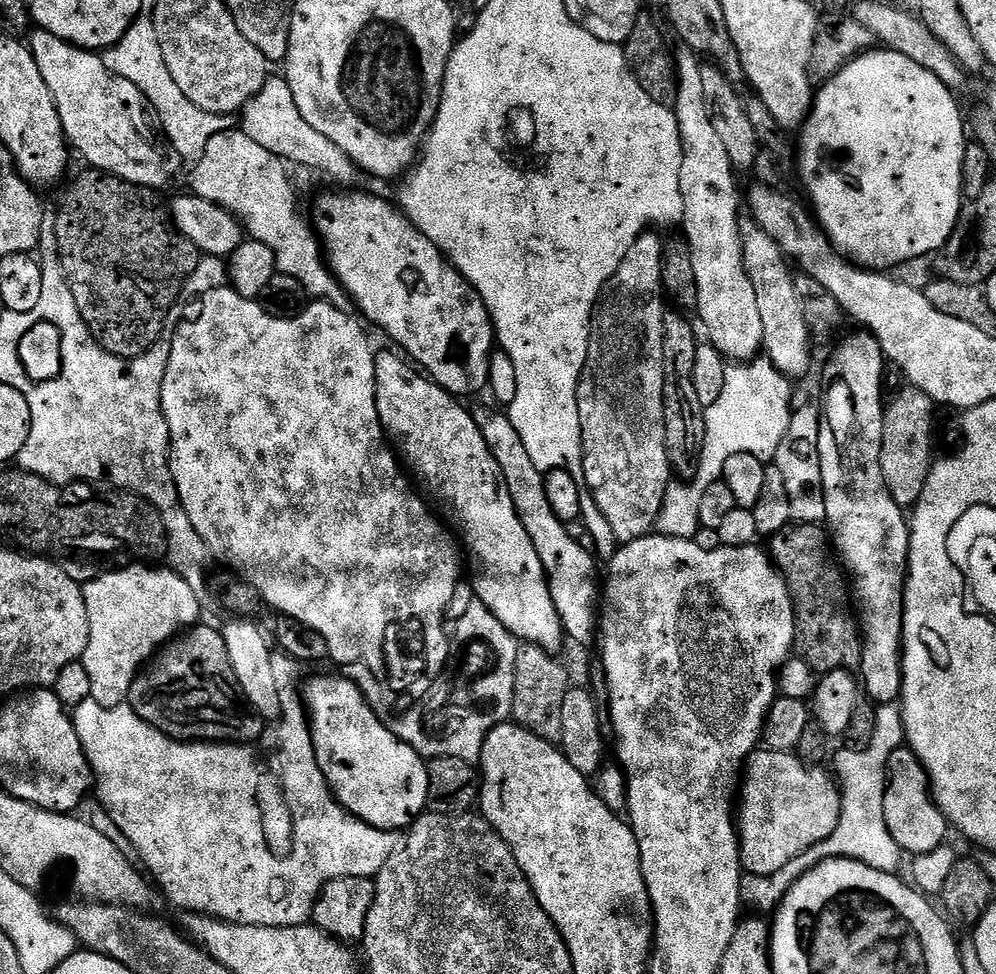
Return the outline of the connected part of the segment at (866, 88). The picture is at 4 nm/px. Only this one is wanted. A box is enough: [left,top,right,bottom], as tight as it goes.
[798,50,966,270]

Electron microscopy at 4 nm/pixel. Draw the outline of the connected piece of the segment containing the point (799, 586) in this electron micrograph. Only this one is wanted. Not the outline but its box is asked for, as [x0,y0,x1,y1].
[767,522,864,674]

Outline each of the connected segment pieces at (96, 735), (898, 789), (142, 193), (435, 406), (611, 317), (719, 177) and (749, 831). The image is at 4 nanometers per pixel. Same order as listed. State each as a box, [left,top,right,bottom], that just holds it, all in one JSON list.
[[71,654,398,928],[885,746,950,858],[54,171,202,356],[376,350,566,654],[578,230,673,544],[674,50,764,362],[738,747,842,876]]

